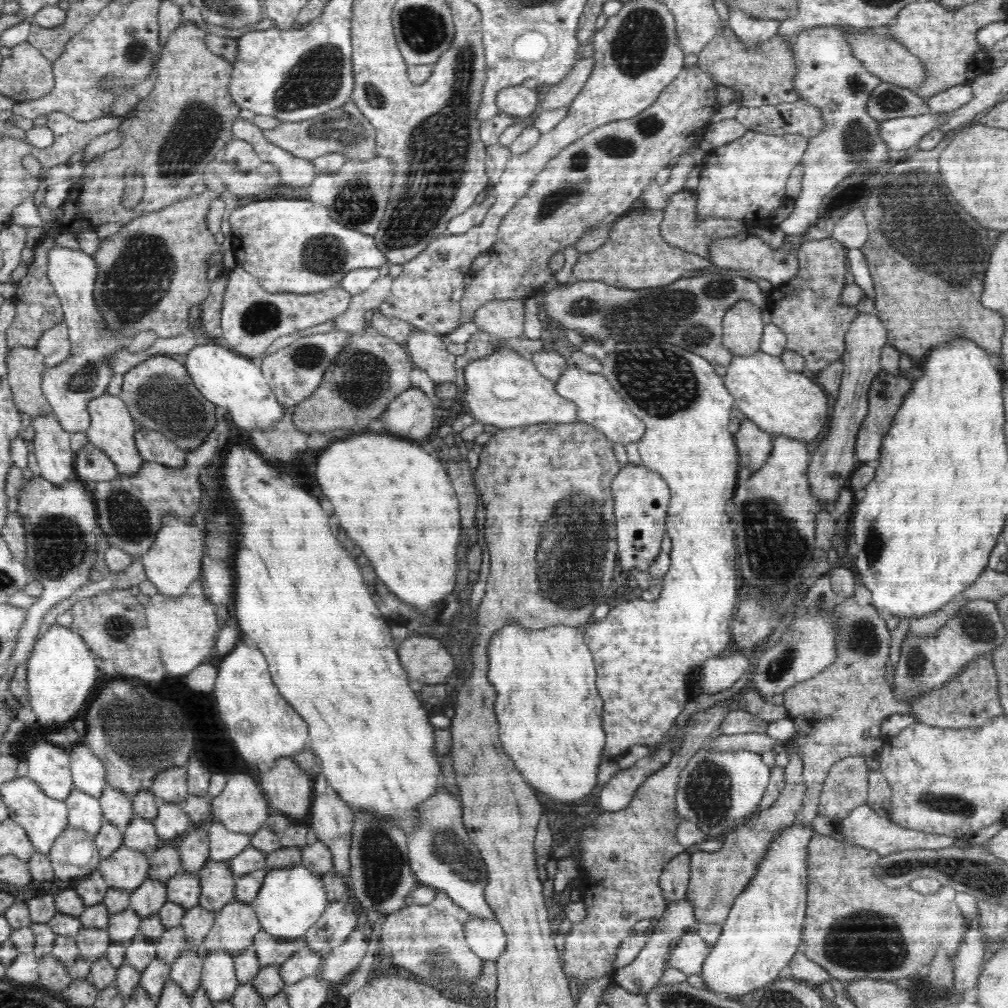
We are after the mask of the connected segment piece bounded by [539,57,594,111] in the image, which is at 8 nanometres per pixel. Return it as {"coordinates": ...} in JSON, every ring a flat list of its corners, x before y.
{"coordinates":[[579,57,562,81,552,85,547,92,542,92,540,110,556,110,557,107,568,106,582,90,593,66,593,57]]}

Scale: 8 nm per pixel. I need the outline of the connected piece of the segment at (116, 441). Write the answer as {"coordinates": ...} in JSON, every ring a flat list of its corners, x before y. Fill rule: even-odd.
{"coordinates":[[106,392,103,396,93,398,87,404,87,411,90,413,91,419,90,427,86,430,89,442,106,453,106,456,118,469,118,473,135,476,140,472,144,460,135,445,135,432,138,430,138,425,119,395]]}

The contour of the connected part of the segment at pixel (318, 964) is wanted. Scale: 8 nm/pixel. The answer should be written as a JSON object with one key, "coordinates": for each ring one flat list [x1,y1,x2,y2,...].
{"coordinates":[[302,948,280,965,280,977,285,985,296,984,302,978,318,975,322,968,323,956,310,949]]}

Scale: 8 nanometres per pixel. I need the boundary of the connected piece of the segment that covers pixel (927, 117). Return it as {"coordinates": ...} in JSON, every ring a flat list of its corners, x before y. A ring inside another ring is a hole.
{"coordinates":[[928,113,917,117,903,116,879,122,880,138,890,150,914,148,926,134,936,130,944,122,942,113]]}

